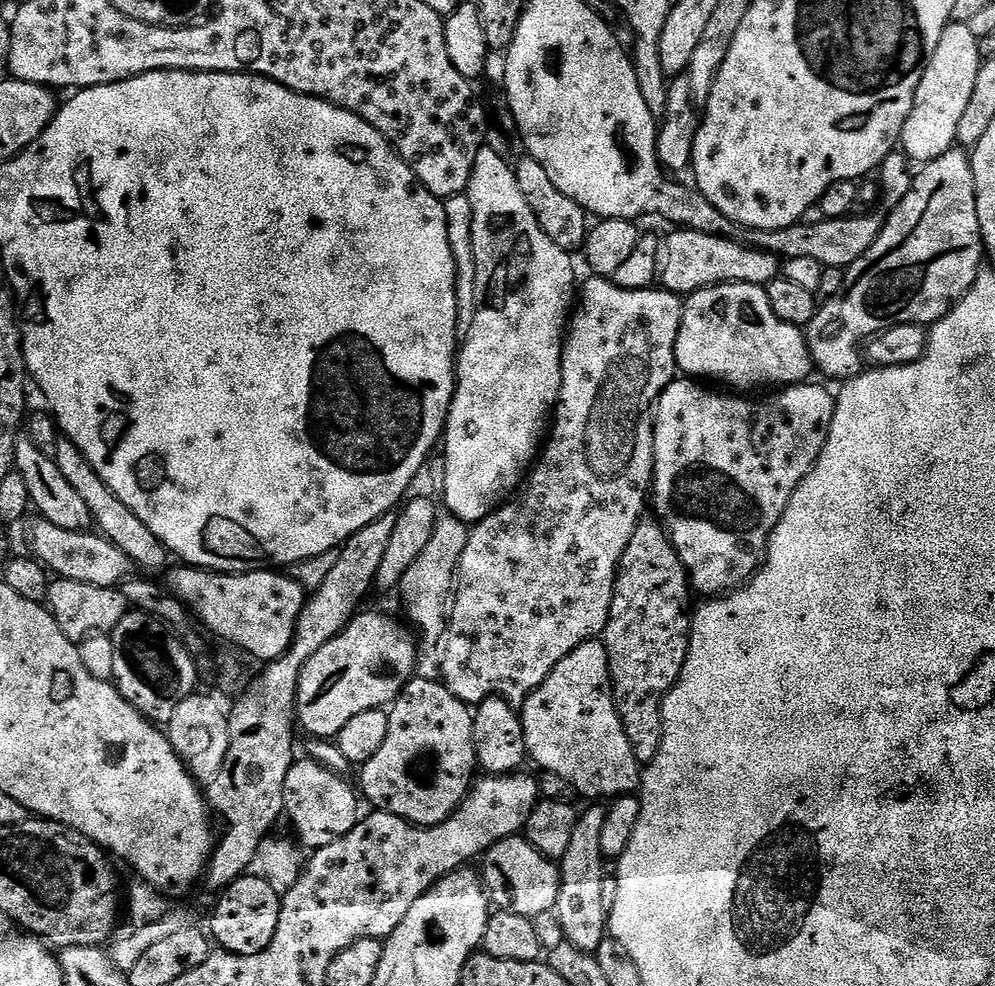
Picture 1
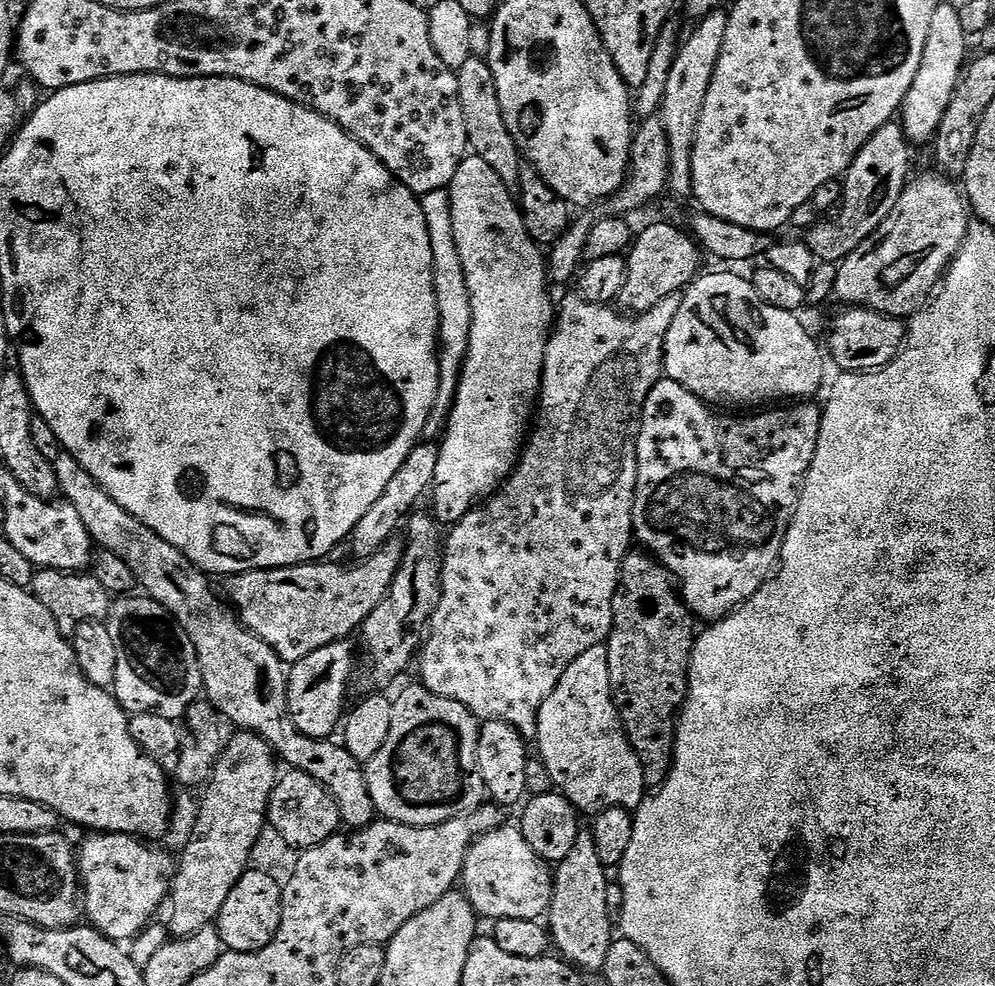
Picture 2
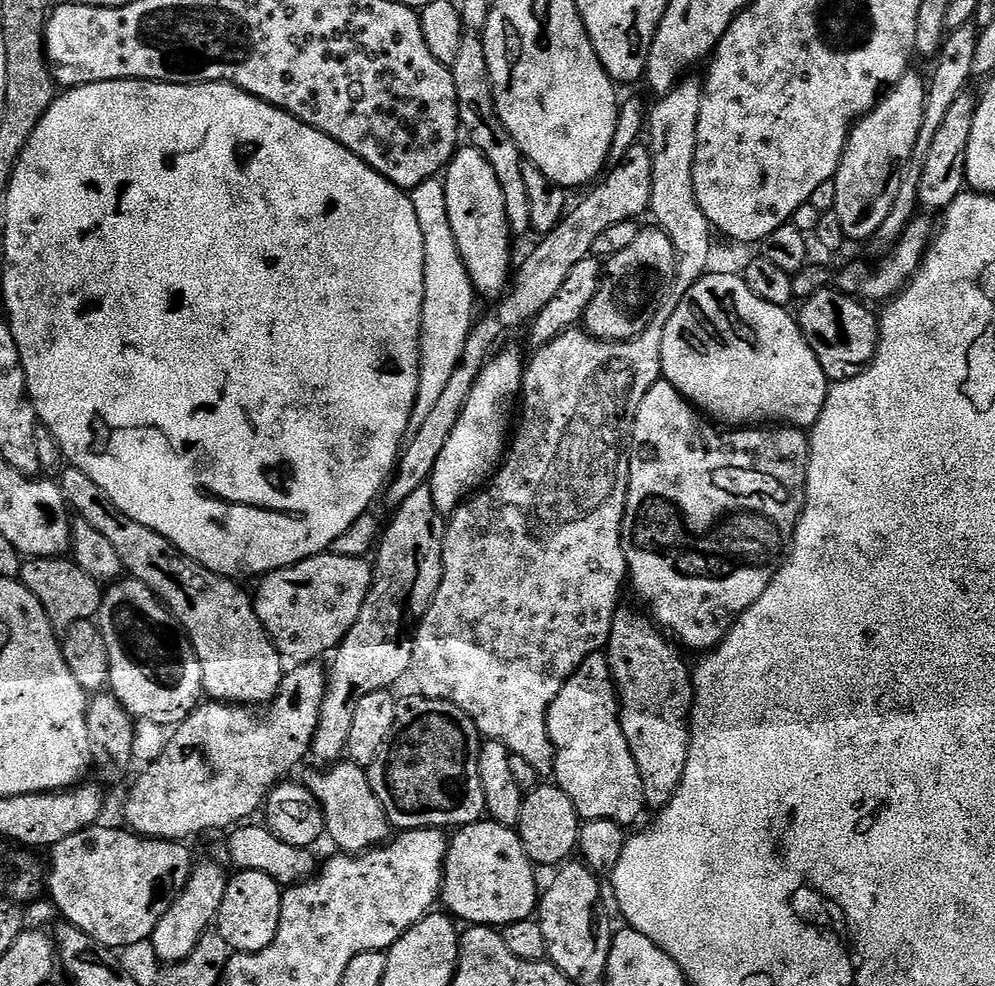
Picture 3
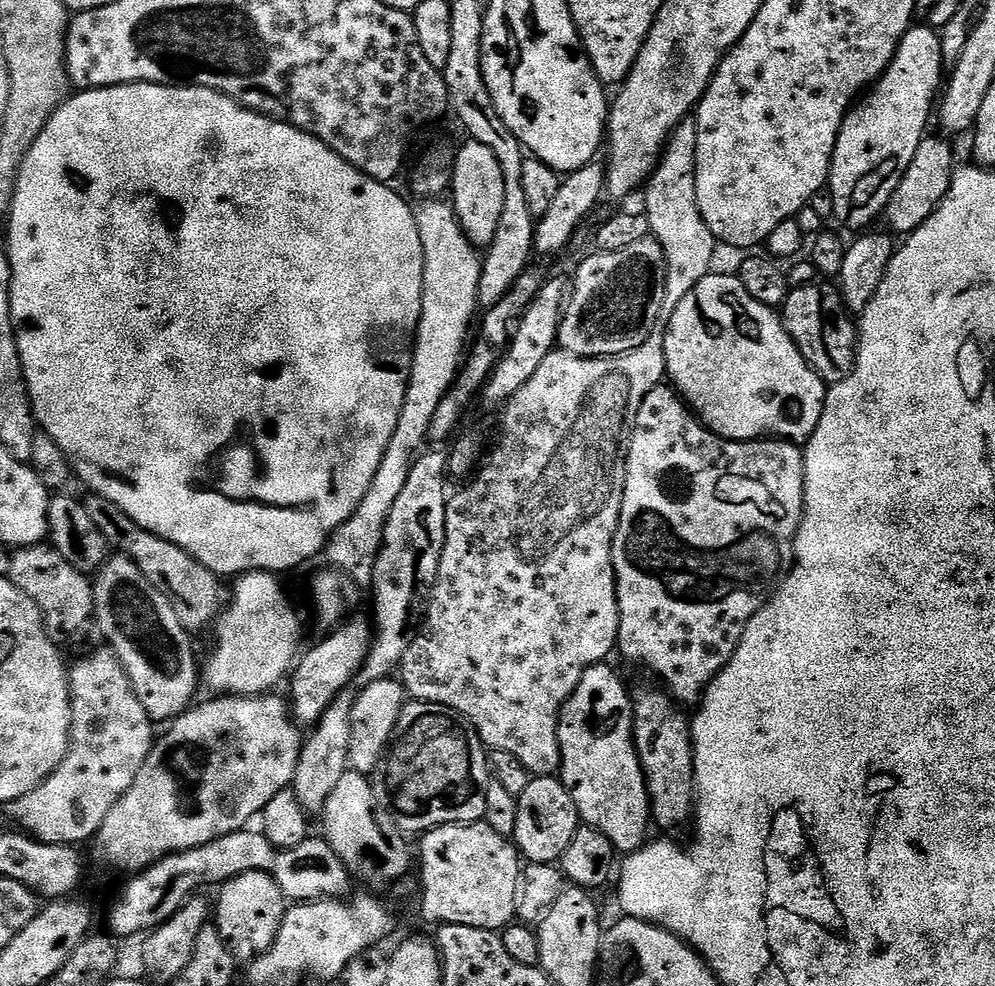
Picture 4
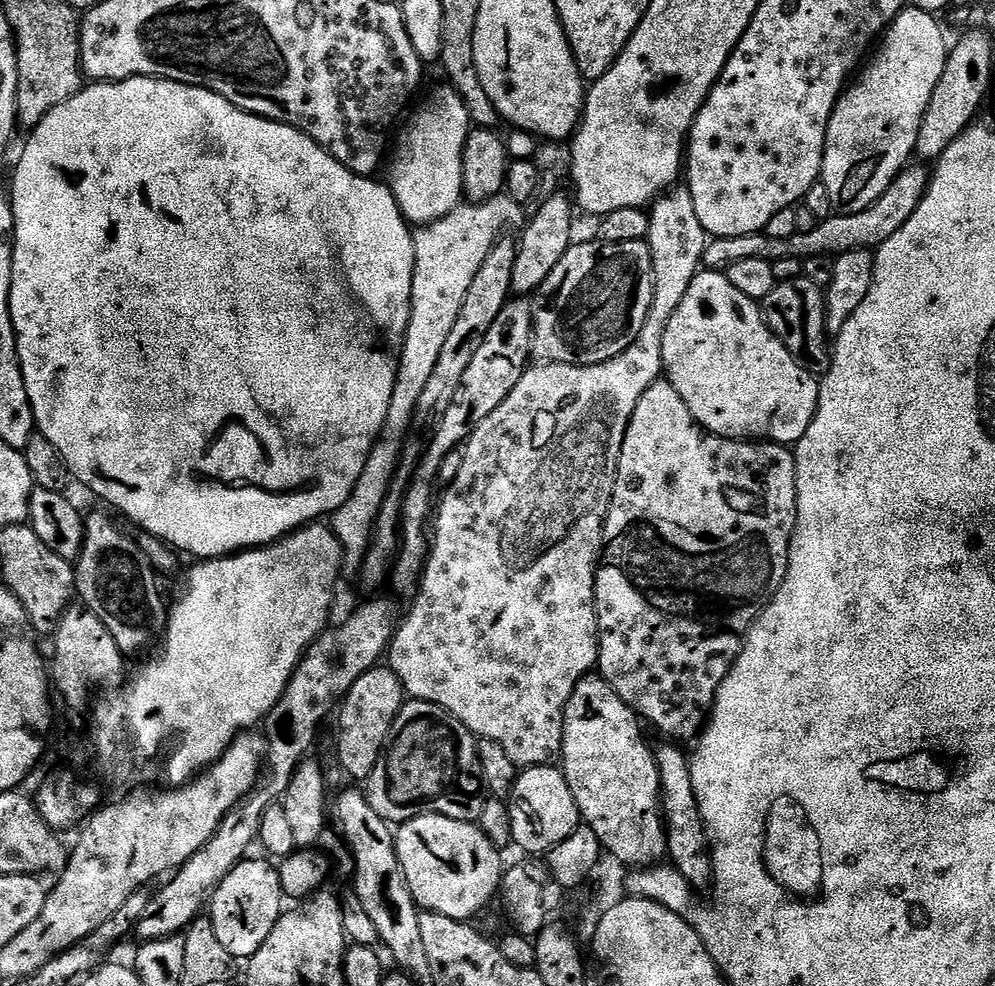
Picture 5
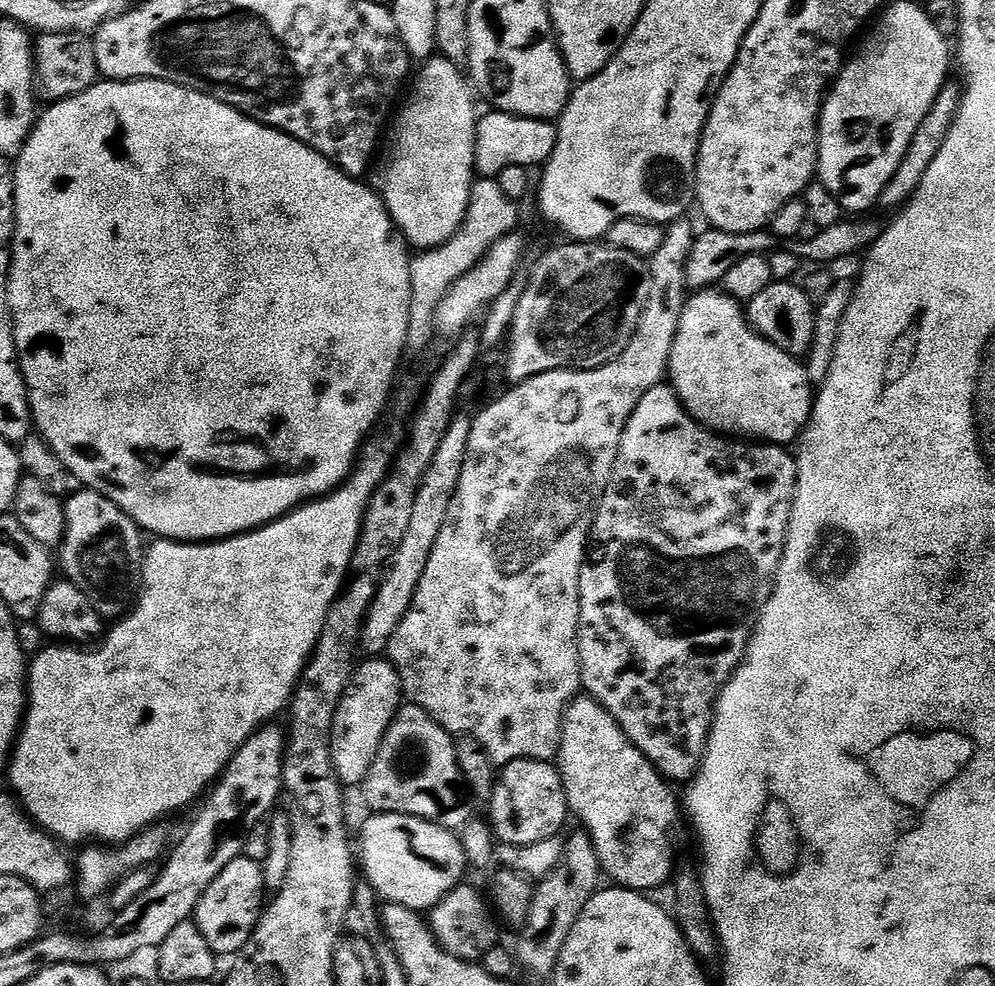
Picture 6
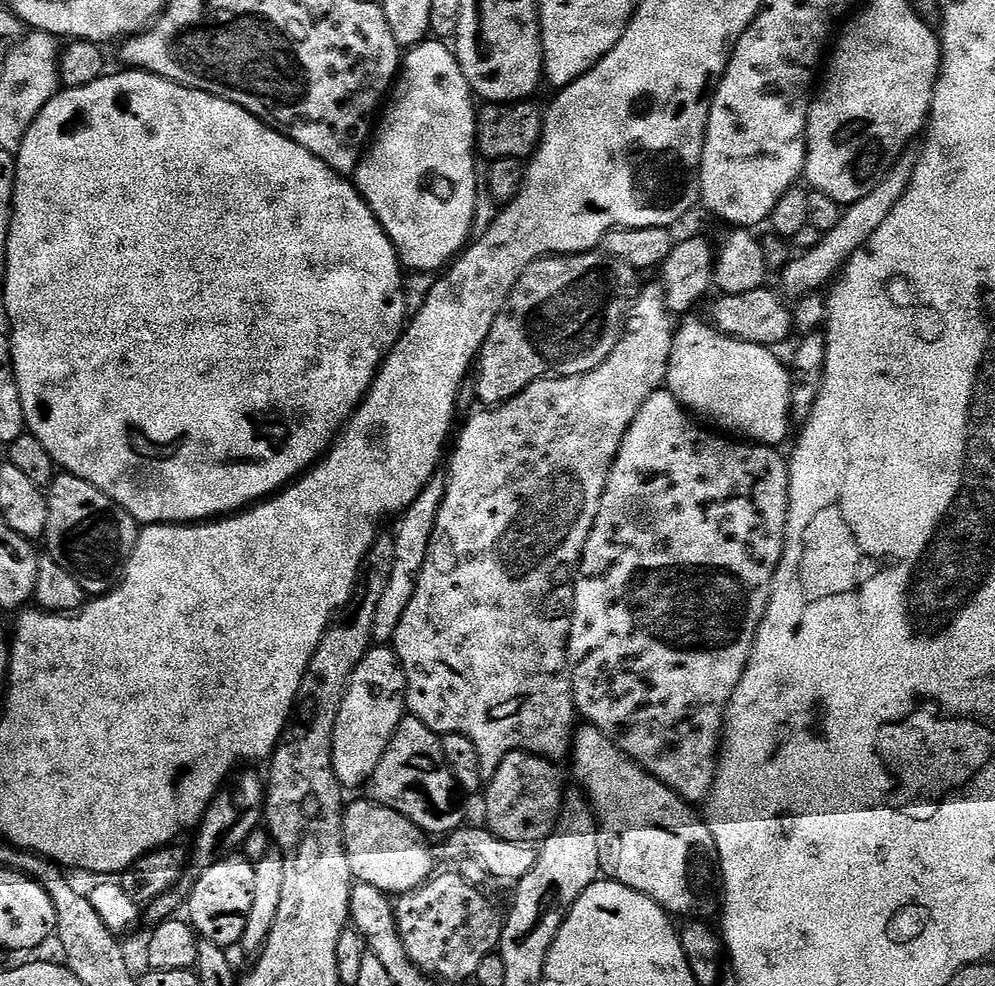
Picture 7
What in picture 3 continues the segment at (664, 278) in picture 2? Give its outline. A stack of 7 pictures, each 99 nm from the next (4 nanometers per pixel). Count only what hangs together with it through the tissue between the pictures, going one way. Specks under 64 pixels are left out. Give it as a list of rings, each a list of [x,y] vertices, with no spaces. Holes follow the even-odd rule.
[[[641,227],[638,238],[631,246],[618,254],[607,257],[602,268],[598,294],[584,312],[583,327],[597,340],[632,340],[648,329],[648,279],[651,276],[673,275],[676,267],[676,251],[672,239],[661,228]]]

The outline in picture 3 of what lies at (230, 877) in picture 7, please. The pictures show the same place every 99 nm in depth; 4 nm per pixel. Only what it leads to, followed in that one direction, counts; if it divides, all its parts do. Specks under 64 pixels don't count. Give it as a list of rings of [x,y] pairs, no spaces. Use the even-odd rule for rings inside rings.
[[[240,870],[235,873],[226,886],[226,898],[216,915],[215,931],[226,938],[233,953],[257,952],[266,950],[278,934],[278,922],[282,918],[282,885],[270,874]]]

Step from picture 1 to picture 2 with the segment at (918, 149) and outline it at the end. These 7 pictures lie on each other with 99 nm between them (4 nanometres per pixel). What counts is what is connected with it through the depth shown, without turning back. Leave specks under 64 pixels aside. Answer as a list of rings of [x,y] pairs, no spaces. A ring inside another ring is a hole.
[[[945,2],[938,6],[938,10],[934,10],[934,18],[930,21],[930,34],[926,34],[926,50],[922,50],[922,66],[918,66],[914,86],[910,86],[902,109],[904,134],[913,145],[924,144],[927,140],[928,143],[935,141],[938,126],[946,114],[946,106],[950,106],[965,71],[970,40],[962,30],[959,12],[955,3]]]

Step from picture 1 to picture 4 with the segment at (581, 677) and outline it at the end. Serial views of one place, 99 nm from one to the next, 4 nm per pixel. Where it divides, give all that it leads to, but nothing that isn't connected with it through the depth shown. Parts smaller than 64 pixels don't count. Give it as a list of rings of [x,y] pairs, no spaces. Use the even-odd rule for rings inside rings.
[[[601,662],[586,669],[560,712],[560,724],[556,727],[560,743],[558,776],[563,780],[570,798],[574,798],[574,806],[581,821],[587,827],[596,828],[606,834],[617,853],[627,854],[644,847],[649,839],[648,828],[650,829],[652,811],[648,805],[644,768],[640,765],[636,744],[632,741],[632,696],[610,665],[611,663]]]

